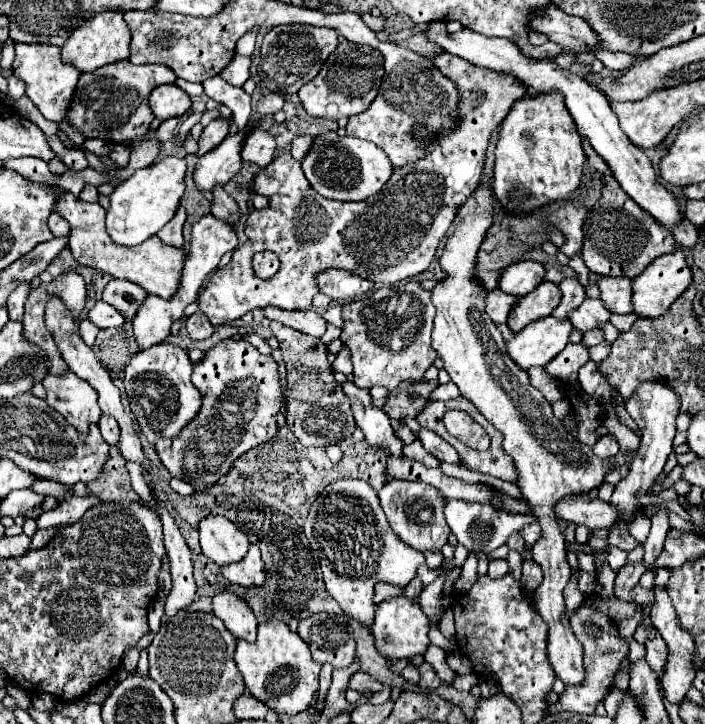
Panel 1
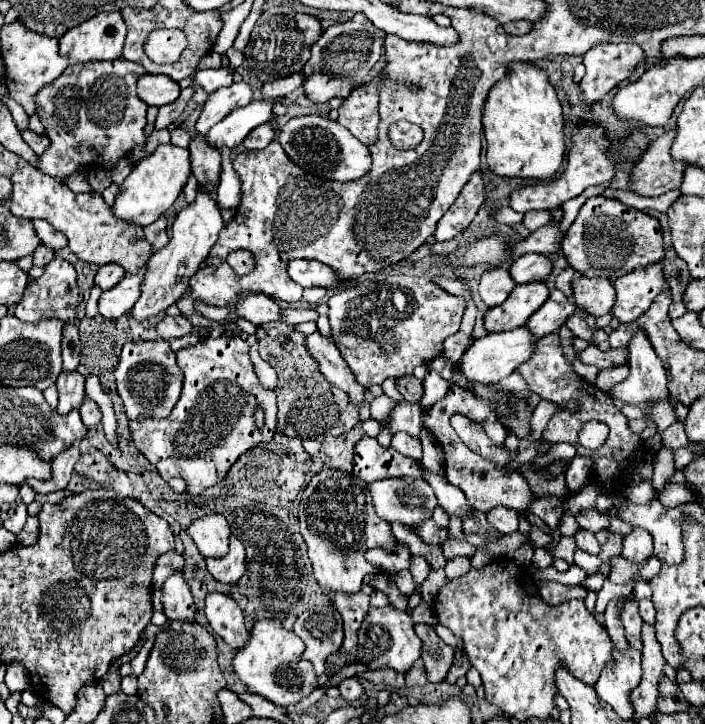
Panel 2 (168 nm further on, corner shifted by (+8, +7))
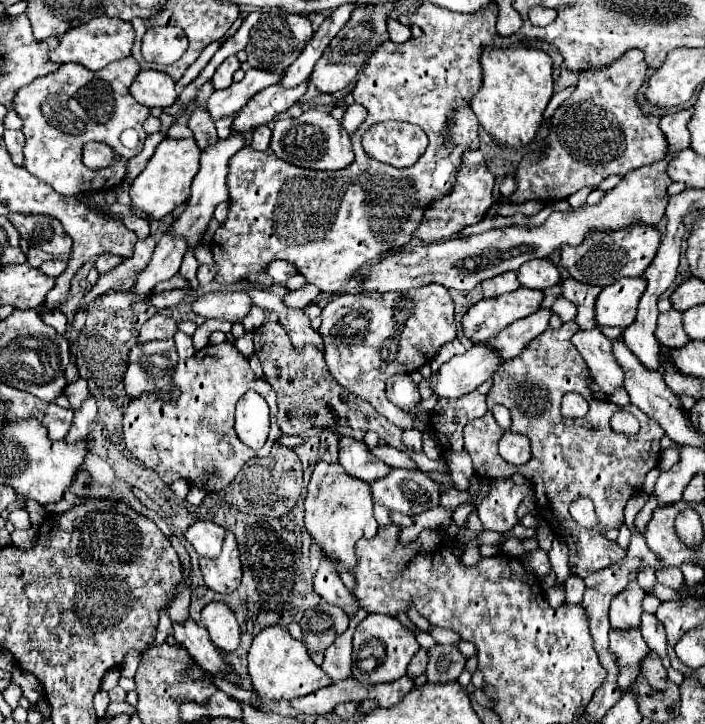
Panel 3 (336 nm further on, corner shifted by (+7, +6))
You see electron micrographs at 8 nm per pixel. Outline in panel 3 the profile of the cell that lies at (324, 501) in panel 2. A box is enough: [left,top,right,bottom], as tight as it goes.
[304,462,378,572]

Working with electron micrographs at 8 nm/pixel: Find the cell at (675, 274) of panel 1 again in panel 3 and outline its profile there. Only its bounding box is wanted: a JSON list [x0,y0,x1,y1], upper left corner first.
[594,278,646,328]

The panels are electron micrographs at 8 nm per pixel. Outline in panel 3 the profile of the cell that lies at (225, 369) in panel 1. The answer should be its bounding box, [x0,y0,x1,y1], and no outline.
[124,342,280,492]

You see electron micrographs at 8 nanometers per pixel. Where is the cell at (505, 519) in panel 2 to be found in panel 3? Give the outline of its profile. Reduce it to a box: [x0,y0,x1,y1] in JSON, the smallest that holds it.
[476,478,532,532]

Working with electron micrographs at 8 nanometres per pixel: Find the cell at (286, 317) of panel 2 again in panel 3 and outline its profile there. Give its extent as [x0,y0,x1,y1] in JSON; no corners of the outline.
[242,306,266,331]

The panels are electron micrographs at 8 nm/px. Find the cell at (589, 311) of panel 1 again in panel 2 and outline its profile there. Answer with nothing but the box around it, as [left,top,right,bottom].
[565,309,591,343]

